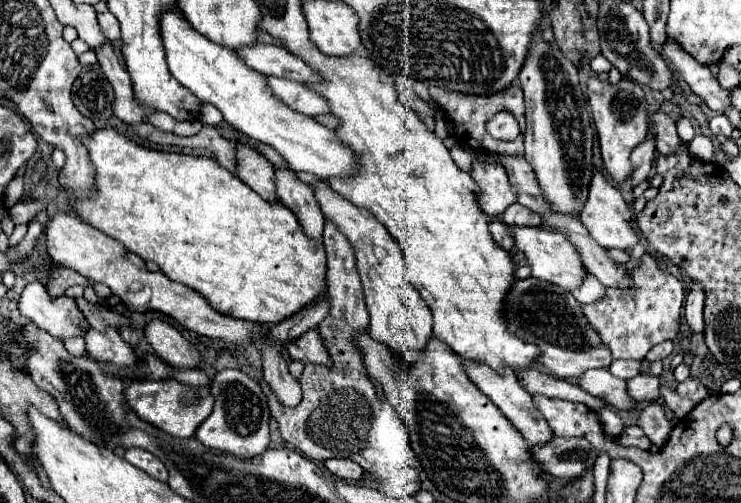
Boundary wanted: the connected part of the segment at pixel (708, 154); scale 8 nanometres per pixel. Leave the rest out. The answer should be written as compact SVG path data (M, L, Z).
M697 135L691 143L689 143L689 153L699 159L699 161L713 161L713 153L715 153L715 147L711 143L709 137L705 135Z

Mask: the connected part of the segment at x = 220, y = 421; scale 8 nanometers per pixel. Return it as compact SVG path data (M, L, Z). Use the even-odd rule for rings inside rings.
M225 369L217 373L211 383L211 393L215 397L215 407L209 419L201 423L195 437L209 445L211 449L219 449L231 453L235 457L257 457L265 453L269 447L269 407L267 397L261 387L249 379L243 371Z

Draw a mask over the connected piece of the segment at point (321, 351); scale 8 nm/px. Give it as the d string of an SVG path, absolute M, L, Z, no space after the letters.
M311 329L309 333L301 335L295 343L289 343L287 349L289 349L289 357L293 361L303 361L305 365L313 363L313 365L331 365L331 359L329 359L329 353L321 341L323 337L319 335L317 329Z

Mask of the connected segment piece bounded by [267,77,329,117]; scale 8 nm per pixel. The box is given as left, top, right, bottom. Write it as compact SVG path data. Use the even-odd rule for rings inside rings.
M267 77L267 81L269 81L269 87L273 89L273 93L277 93L277 97L281 97L281 101L285 101L291 109L301 111L311 117L329 113L329 105L325 101L325 97L319 95L315 89L309 89L303 83L289 81L283 77Z

